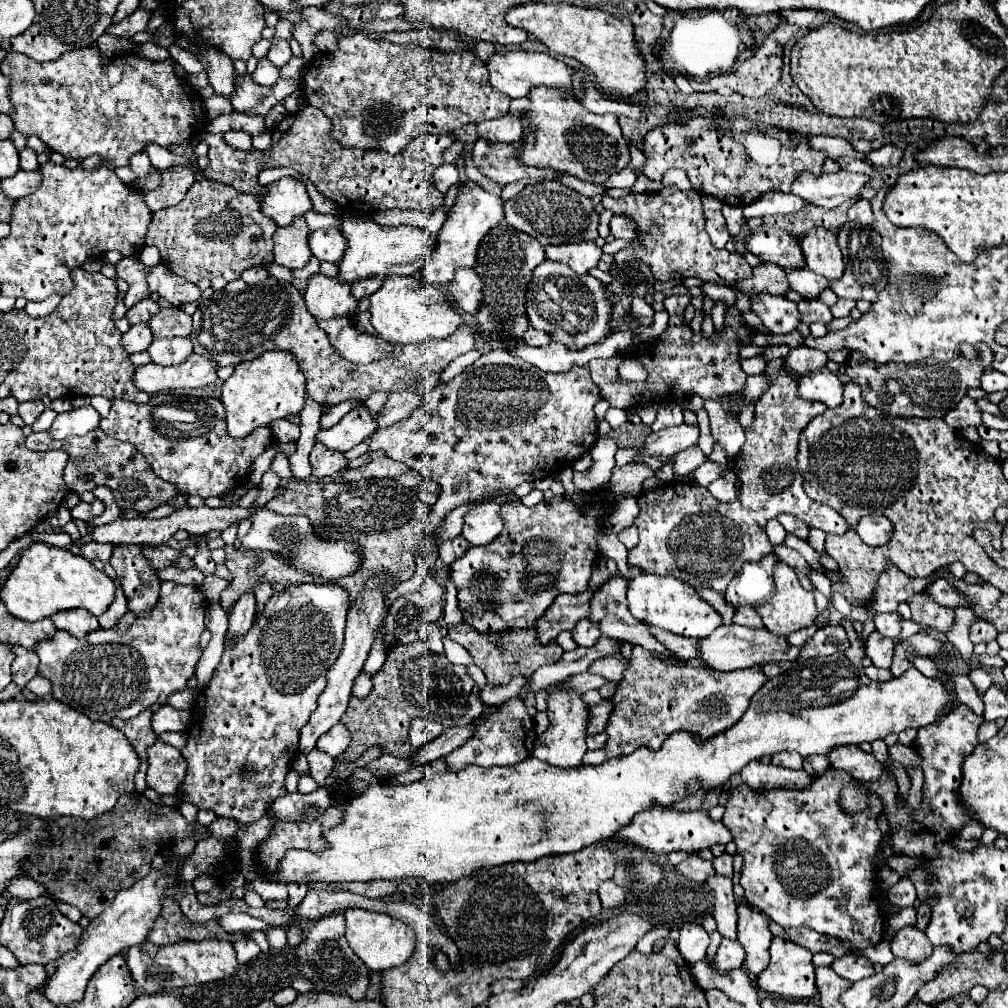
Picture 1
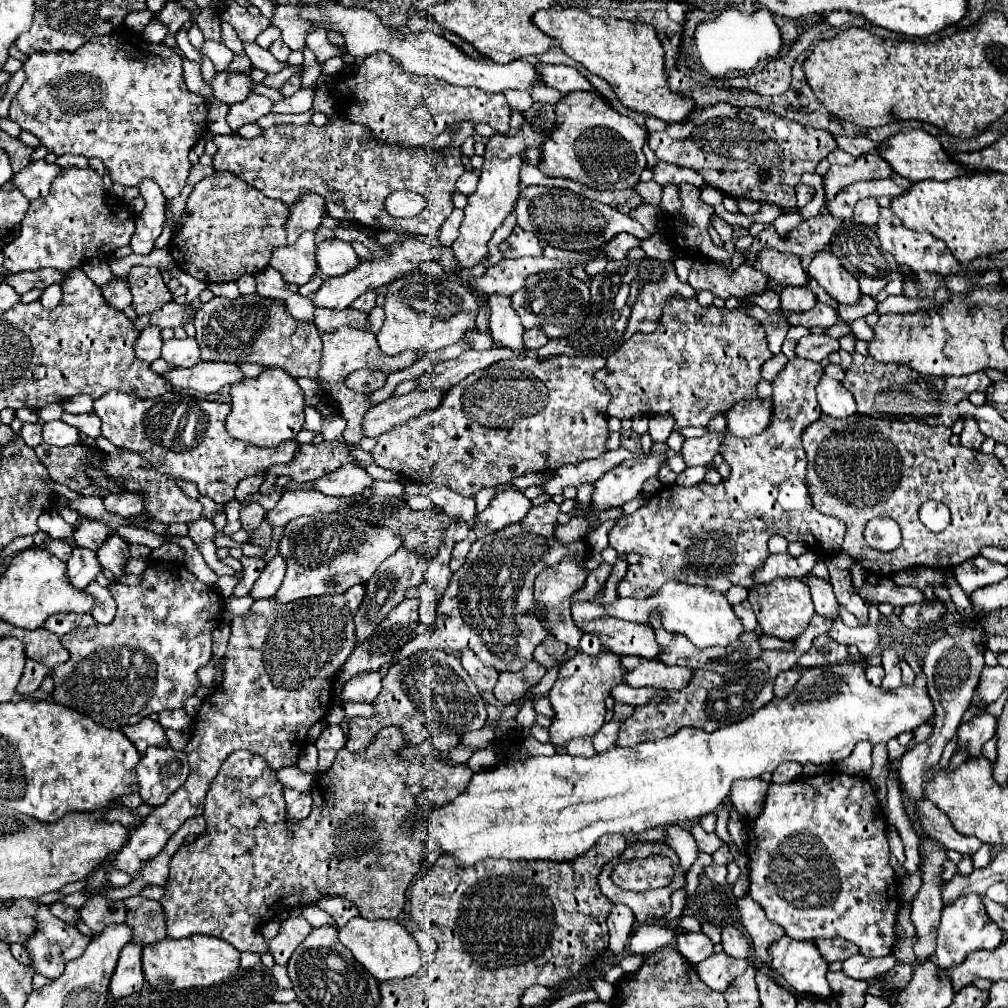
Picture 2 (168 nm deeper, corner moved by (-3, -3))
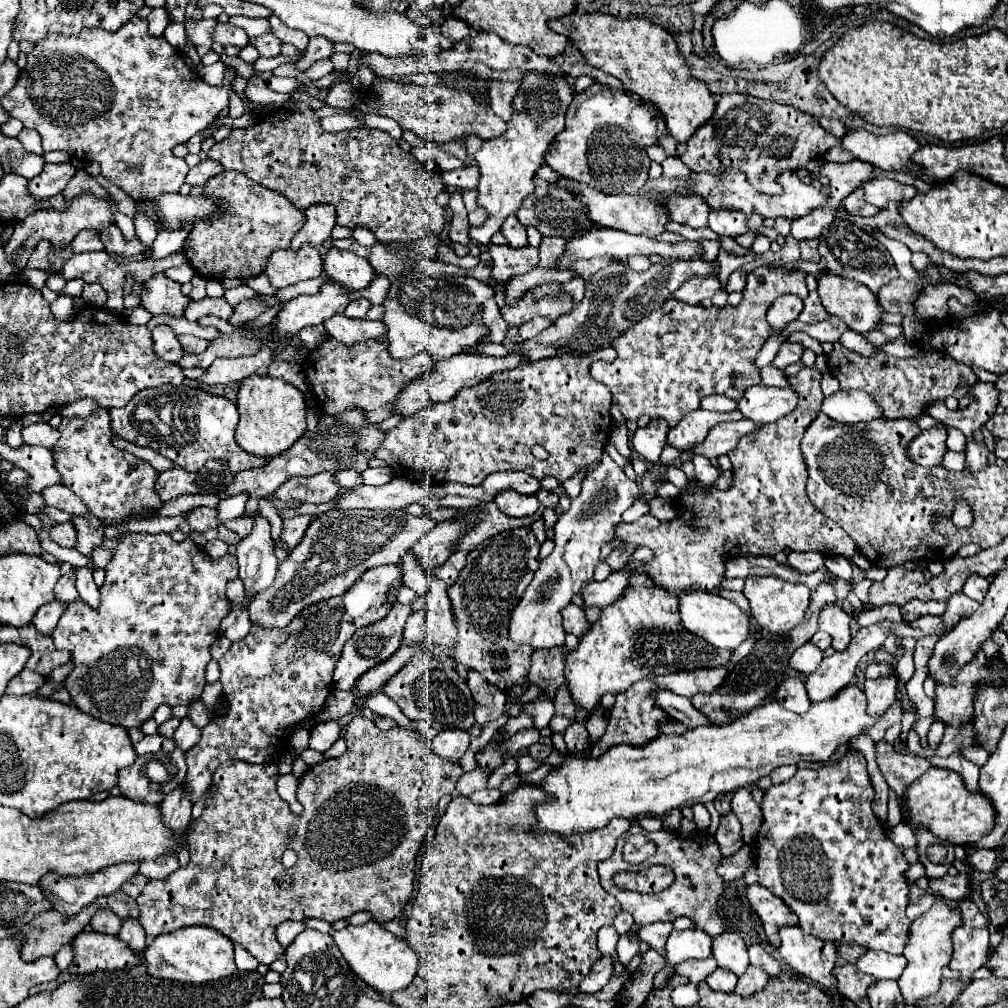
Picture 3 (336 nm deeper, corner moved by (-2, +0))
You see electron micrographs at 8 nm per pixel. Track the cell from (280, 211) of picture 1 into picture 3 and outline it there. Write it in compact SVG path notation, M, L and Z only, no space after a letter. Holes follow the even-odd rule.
M313 205L303 213L307 217L307 223L293 237L291 249L299 249L303 245L319 247L331 237L331 231L335 227L335 207L331 205Z

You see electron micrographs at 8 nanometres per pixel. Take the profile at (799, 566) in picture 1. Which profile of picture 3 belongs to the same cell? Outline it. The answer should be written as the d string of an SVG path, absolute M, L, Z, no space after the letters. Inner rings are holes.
M827 605L819 615L819 629L831 635L831 647L839 653L847 649L851 641L849 621L851 617L839 605Z

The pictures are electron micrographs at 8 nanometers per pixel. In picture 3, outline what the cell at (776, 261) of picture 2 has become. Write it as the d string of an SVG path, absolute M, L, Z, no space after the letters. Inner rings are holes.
M757 267L747 275L743 299L737 307L725 305L717 309L669 299L661 309L617 337L613 341L617 359L613 363L593 363L591 375L609 387L613 401L629 421L649 415L675 427L689 411L699 409L701 399L707 395L717 393L739 401L749 387L761 385L755 357L769 337L765 313L777 297L787 293L807 297L803 271Z

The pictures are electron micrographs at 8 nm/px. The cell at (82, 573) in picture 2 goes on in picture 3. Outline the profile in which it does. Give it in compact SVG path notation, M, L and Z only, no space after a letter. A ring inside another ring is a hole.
M71 569L69 573L61 575L61 579L55 585L55 601L59 603L71 603L77 599L77 589L75 589L75 571Z

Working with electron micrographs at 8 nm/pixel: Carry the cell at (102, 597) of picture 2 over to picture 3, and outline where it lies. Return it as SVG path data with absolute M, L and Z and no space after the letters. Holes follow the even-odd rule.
M75 567L75 575L77 575L77 591L79 595L93 607L99 607L99 587L93 581L93 571L89 567Z

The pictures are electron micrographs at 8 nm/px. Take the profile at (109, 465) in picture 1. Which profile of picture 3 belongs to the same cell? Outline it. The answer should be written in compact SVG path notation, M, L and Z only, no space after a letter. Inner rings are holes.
M197 507L189 513L187 523L193 527L193 531L207 531L207 529L217 529L221 521L217 517L217 509Z

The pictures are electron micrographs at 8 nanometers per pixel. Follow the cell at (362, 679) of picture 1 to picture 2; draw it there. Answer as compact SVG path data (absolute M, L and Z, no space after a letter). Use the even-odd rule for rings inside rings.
M348 702L342 708L346 712L346 718L352 718L352 716L372 716L374 714L374 708L368 702Z

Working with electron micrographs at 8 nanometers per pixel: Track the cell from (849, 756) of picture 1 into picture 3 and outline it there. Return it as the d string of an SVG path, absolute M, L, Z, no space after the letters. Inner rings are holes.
M967 845L965 851L967 851L969 863L971 863L977 871L981 871L981 873L993 873L993 871L999 867L997 853L991 851L991 849L971 849L971 847Z

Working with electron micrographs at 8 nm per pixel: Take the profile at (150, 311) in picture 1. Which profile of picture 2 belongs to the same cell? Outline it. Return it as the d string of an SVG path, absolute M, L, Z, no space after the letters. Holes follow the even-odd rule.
M168 302L164 304L164 308L156 310L150 314L150 324L158 326L158 328L174 328L178 338L184 338L184 330L182 330L182 322L188 314L194 314L194 310L178 306L176 302Z

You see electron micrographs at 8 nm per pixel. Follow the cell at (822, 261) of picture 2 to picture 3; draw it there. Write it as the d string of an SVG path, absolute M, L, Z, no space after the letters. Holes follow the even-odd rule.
M825 273L819 279L817 293L829 315L839 317L859 335L877 331L881 327L885 309L879 305L873 291L857 281Z

